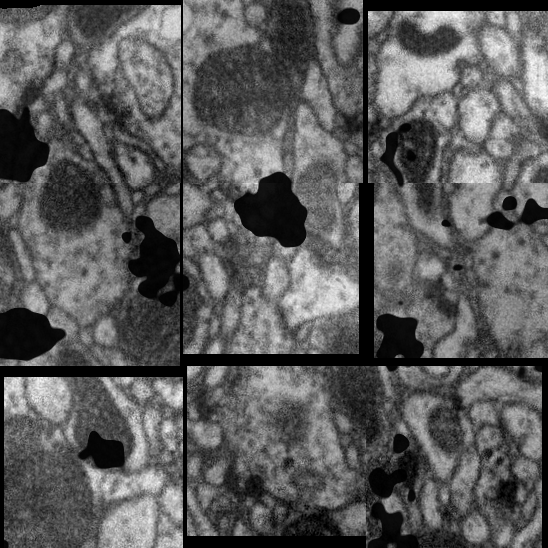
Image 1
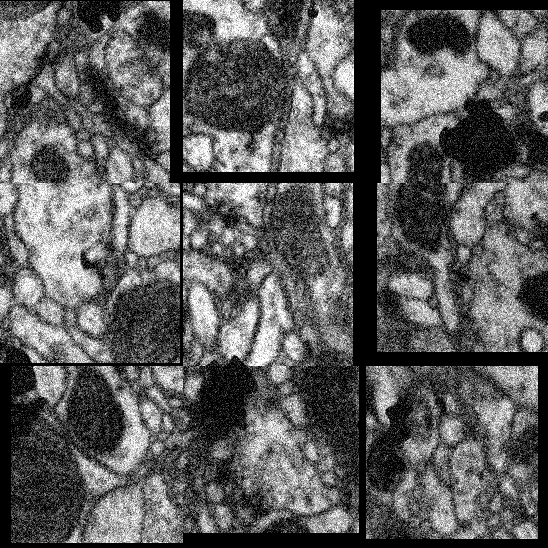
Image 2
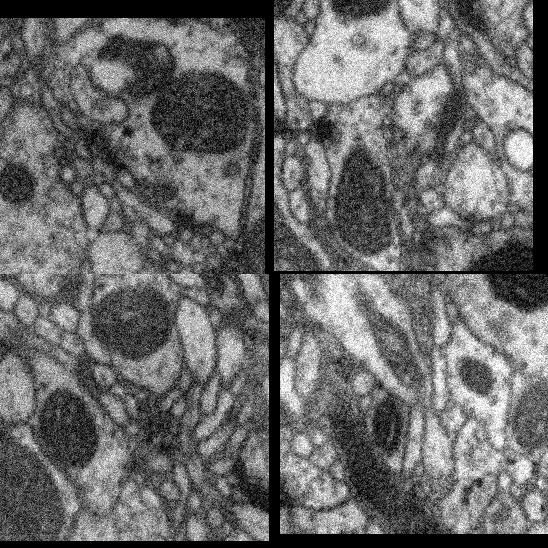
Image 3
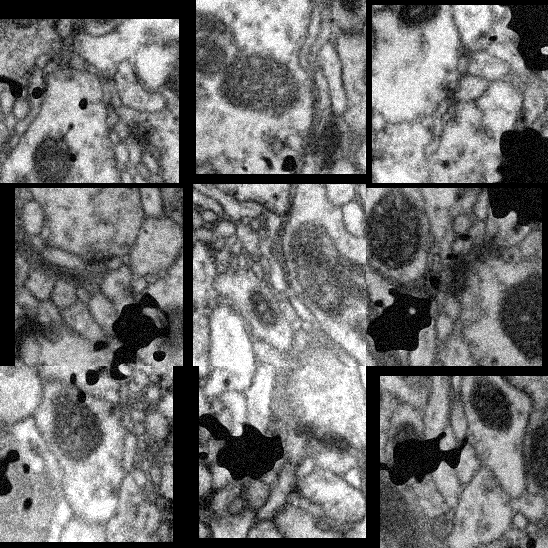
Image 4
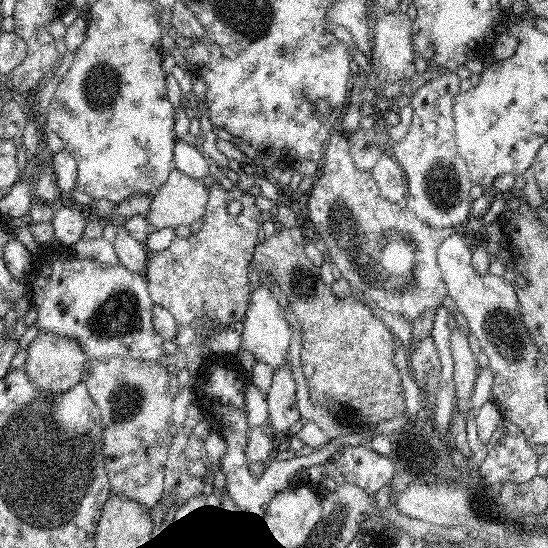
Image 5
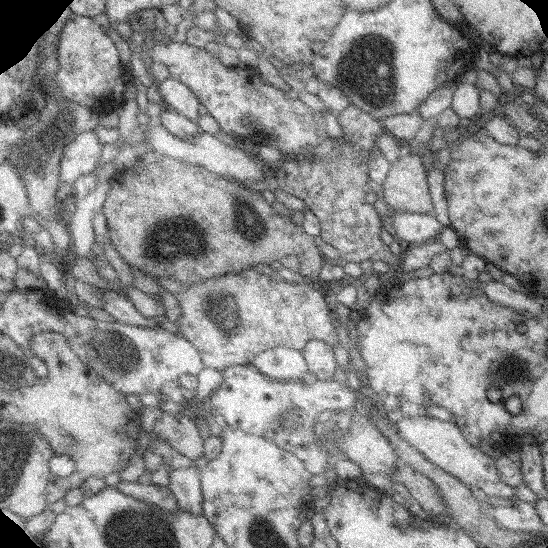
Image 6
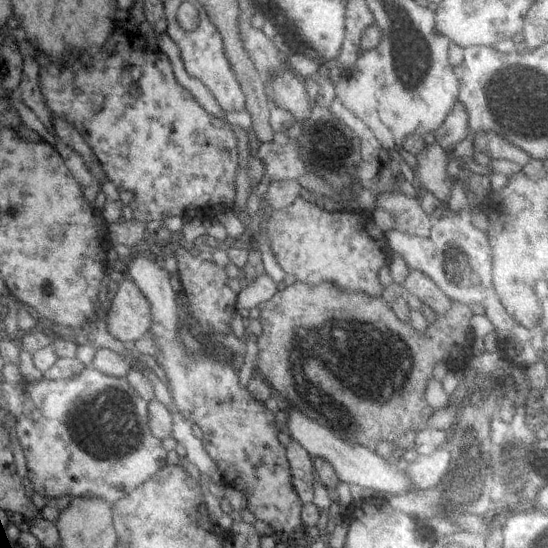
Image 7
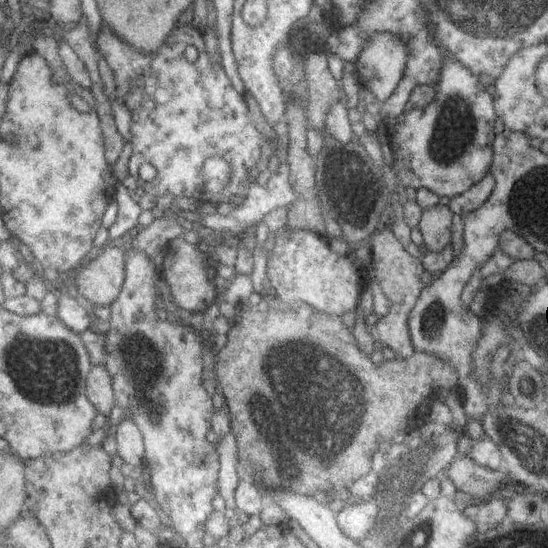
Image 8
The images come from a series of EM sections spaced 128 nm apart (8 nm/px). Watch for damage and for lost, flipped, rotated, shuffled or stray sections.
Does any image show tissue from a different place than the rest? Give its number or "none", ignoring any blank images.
none

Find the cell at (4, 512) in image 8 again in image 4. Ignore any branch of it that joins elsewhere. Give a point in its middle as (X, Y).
(10, 391)

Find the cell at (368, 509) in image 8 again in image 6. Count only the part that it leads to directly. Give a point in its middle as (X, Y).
(80, 156)

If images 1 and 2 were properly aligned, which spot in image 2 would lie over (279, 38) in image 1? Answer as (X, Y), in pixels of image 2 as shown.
(272, 37)

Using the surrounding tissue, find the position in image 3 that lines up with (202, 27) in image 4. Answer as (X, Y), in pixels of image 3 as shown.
(140, 59)

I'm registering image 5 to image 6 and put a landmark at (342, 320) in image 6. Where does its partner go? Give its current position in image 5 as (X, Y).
(317, 165)

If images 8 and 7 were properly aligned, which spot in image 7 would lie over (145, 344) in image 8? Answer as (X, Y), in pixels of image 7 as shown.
(185, 366)

